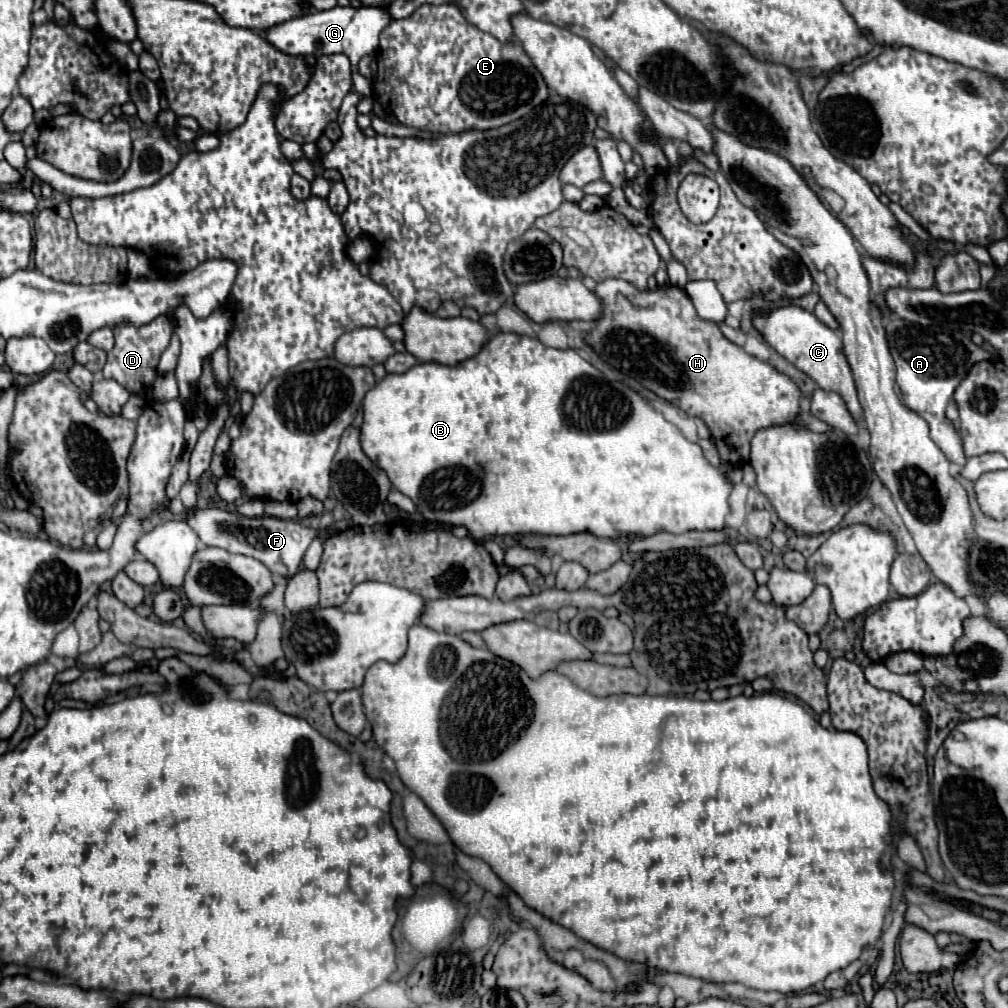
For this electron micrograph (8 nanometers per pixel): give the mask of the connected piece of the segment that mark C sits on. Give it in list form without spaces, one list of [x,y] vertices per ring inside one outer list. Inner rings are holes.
[[[782,306],[772,310],[756,310],[752,314],[754,328],[764,336],[764,340],[788,362],[792,362],[798,370],[808,374],[822,390],[838,392],[844,400],[848,410],[856,420],[860,420],[860,402],[856,396],[856,386],[852,380],[850,366],[842,352],[840,334],[828,326],[824,326],[812,312],[800,306]]]

